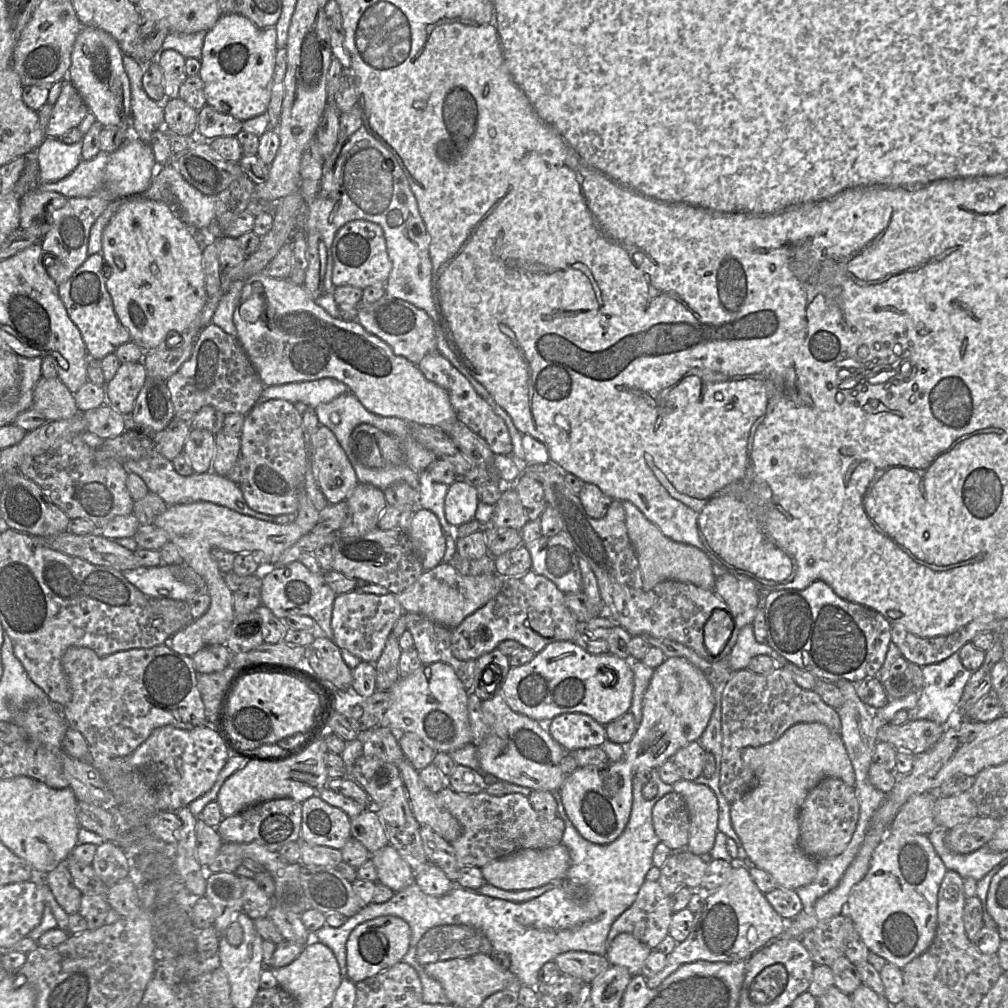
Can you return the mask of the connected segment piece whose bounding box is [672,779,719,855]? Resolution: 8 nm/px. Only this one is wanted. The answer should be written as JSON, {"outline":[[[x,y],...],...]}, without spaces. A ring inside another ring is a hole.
{"outline":[[[683,779],[672,786],[683,796],[690,812],[690,836],[686,849],[695,855],[710,853],[718,832],[719,804],[715,793],[704,784]]]}

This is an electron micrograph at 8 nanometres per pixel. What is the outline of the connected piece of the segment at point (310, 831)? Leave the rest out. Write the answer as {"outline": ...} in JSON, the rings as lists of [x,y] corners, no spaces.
{"outline":[[[314,795],[302,802],[301,840],[342,850],[351,837],[349,816]]]}

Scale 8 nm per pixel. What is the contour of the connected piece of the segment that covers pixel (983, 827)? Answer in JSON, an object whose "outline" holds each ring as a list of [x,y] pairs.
{"outline":[[[977,816],[946,832],[945,844],[955,853],[968,854],[987,845],[1000,825],[1000,819]]]}

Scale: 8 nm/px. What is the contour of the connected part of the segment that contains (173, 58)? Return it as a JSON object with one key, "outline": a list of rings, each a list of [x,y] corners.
{"outline":[[[166,49],[158,54],[157,63],[163,72],[165,95],[179,98],[179,88],[188,77],[185,72],[186,58],[173,49]]]}

